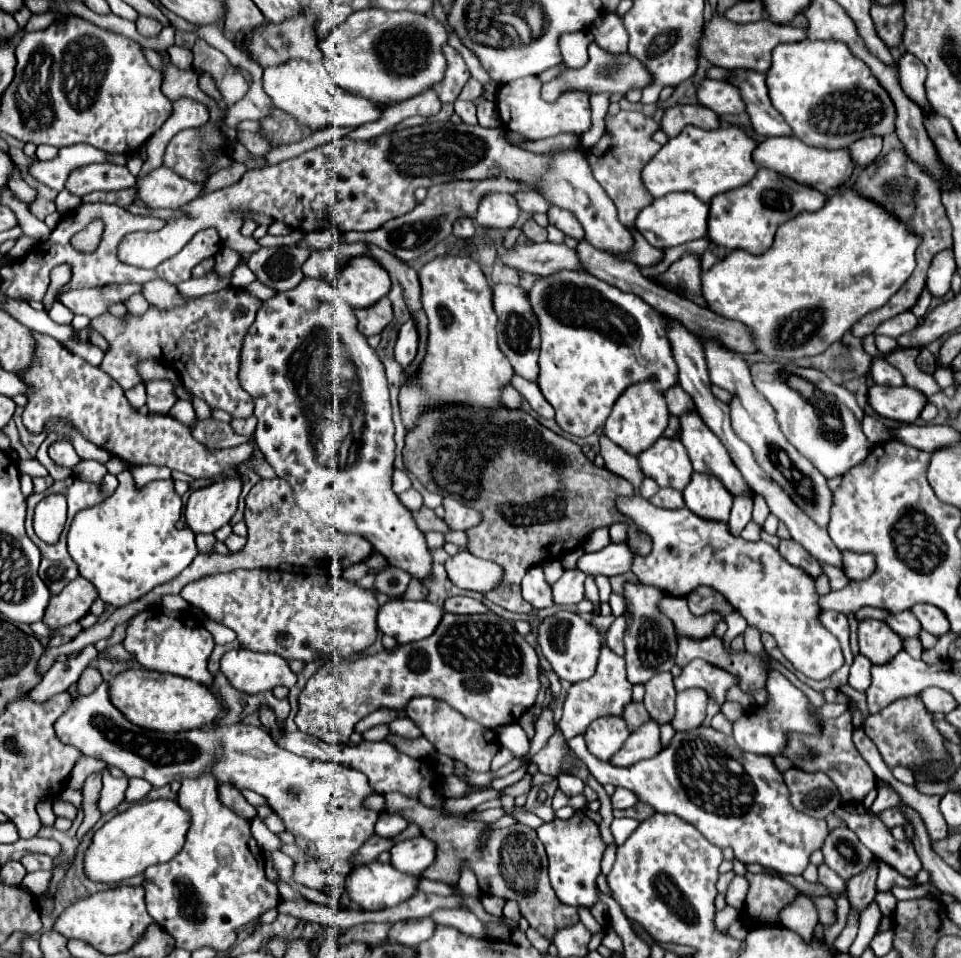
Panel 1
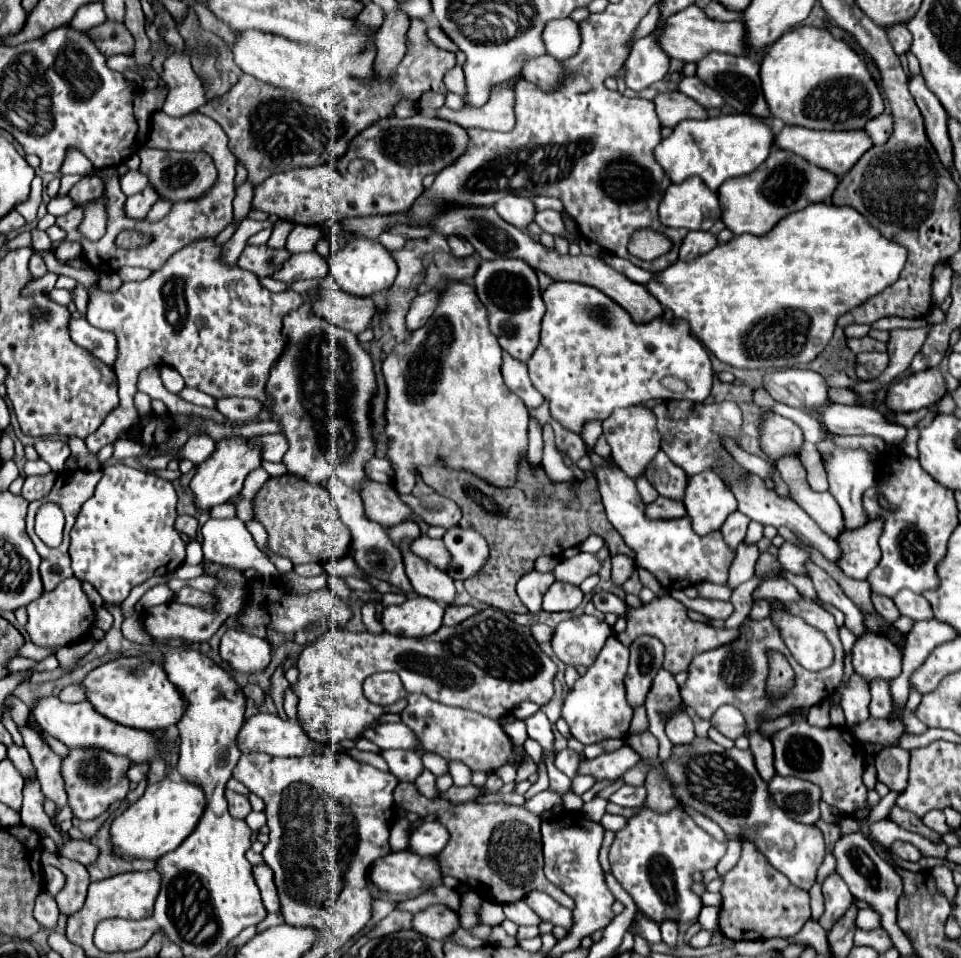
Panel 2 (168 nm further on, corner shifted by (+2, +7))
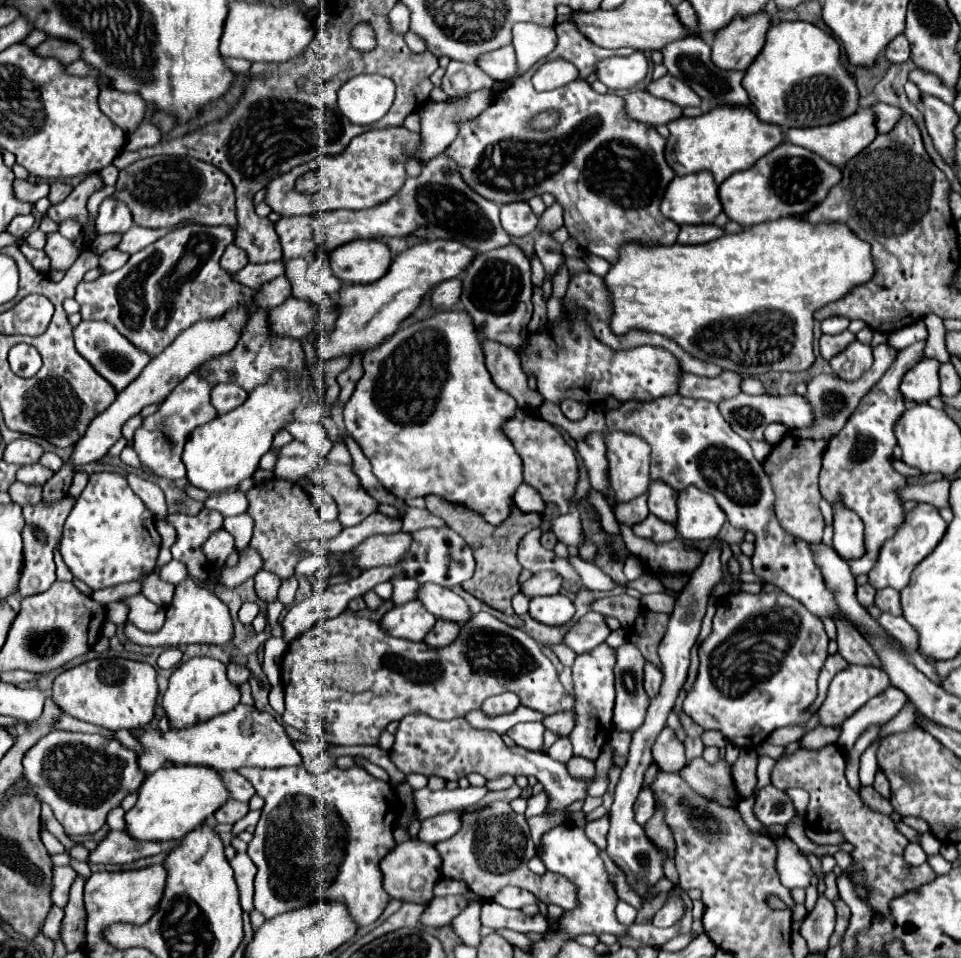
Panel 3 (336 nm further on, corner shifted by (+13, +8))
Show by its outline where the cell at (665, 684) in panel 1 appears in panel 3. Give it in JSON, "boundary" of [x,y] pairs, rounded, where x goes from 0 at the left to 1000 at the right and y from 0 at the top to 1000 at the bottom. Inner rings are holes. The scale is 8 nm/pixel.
{"boundary":[[[678,692],[670,694],[670,717],[672,717],[676,730],[685,725],[685,721],[687,721],[687,709],[689,707],[691,705],[689,705],[689,700],[683,694],[678,694]]]}

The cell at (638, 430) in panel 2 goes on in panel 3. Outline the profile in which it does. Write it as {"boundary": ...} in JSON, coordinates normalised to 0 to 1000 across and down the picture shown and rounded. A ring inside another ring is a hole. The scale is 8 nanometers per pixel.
{"boundary":[[[635,450],[631,456],[635,481],[635,506],[643,525],[658,523],[674,513],[676,471],[670,458]]]}

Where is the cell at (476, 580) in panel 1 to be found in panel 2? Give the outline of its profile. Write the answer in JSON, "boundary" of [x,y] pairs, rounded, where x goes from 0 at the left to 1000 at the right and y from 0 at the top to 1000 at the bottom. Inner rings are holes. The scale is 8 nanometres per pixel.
{"boundary":[[[436,559],[430,568],[428,568],[430,576],[440,580],[442,585],[446,585],[448,589],[453,589],[459,595],[465,595],[469,591],[469,578],[463,572],[461,564],[451,564],[444,559]]]}

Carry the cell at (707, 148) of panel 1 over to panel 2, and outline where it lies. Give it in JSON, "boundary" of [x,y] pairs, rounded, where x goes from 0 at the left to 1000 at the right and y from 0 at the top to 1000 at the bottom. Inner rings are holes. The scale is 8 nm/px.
{"boundary":[[[752,119],[736,125],[707,127],[698,142],[688,146],[682,154],[682,167],[700,192],[707,192],[717,184],[727,184],[736,196],[746,200],[754,188],[775,184],[790,175],[800,163],[802,152],[804,138],[794,125],[777,119]]]}

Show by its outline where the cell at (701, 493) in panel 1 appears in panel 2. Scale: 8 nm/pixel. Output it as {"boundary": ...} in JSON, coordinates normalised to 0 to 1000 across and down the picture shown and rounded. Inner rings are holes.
{"boundary":[[[744,493],[719,497],[711,524],[723,555],[729,559],[748,553],[752,543],[767,532],[765,518],[761,518],[761,511]]]}

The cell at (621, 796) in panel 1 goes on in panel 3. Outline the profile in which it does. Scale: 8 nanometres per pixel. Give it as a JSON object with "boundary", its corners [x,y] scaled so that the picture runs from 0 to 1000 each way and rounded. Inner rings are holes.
{"boundary":[[[676,824],[666,826],[662,838],[660,838],[660,851],[662,851],[662,859],[666,859],[668,863],[678,855],[681,851],[681,842],[683,842],[683,834],[678,830]]]}

